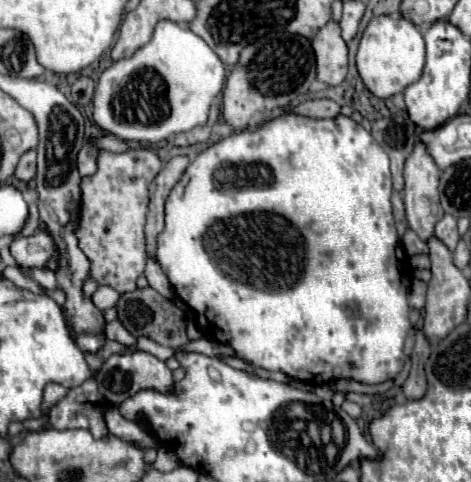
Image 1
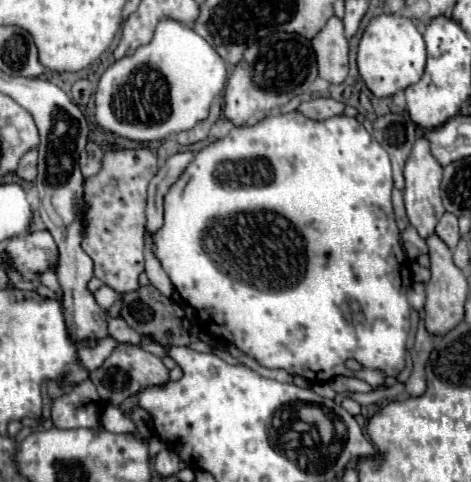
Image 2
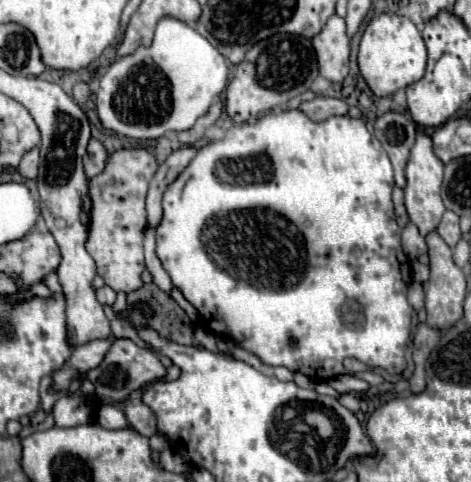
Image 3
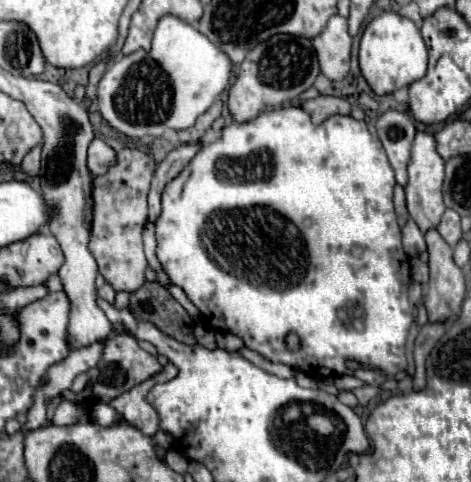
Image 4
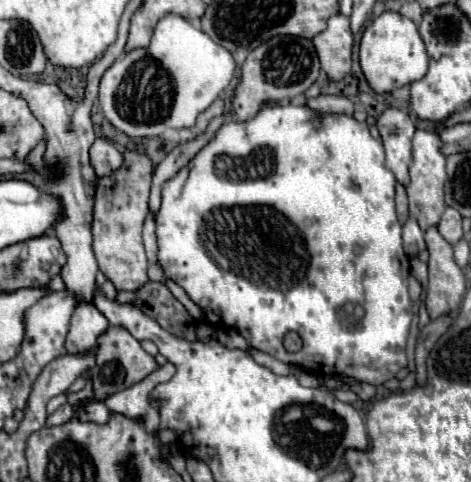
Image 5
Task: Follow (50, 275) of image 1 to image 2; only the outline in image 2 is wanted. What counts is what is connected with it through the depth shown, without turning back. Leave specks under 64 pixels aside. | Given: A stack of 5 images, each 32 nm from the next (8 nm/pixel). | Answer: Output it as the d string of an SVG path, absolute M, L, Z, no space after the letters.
M46 270L46 272L38 274L38 276L36 276L36 280L38 280L40 284L48 286L48 288L50 288L50 290L54 290L54 292L58 292L58 290L60 290L60 286L58 286L58 280L56 280L56 274L54 274L54 270Z

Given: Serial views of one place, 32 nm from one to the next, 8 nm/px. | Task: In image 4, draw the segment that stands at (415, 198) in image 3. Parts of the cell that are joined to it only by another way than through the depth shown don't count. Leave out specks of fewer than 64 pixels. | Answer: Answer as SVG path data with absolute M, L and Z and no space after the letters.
M418 132L412 144L412 160L408 164L408 184L404 190L406 190L406 206L410 218L418 224L422 234L436 228L446 210L442 202L442 180L444 180L444 160L436 152L434 136L426 132Z

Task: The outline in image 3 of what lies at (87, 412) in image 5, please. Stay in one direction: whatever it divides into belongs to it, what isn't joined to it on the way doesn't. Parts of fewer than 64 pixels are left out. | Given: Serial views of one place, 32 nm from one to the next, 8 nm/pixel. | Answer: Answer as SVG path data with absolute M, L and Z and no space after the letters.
M110 404L98 406L96 422L102 428L106 428L106 430L126 430L126 428L132 428L128 418L124 416L124 412L120 408L116 408L116 406L110 406Z

